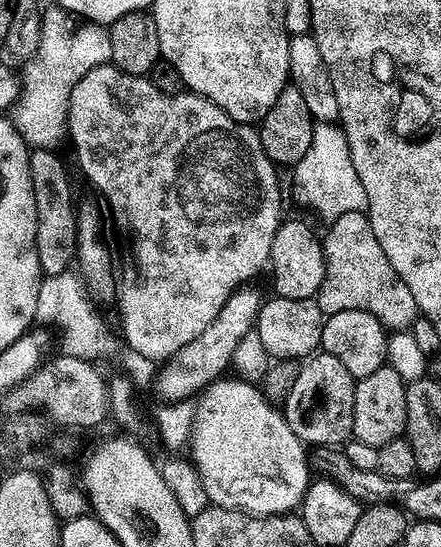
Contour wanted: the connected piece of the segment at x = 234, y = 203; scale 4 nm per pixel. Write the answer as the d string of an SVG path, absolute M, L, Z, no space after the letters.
M108 62L97 66L93 70L89 70L89 74L85 74L85 78L81 78L81 82L77 82L77 86L73 86L73 94L69 102L69 110L67 111L67 131L69 133L69 144L75 147L75 160L79 163L81 171L87 175L87 180L91 184L96 184L103 191L103 196L107 199L107 204L111 207L111 216L115 219L115 224L123 232L131 232L131 244L135 247L135 264L131 260L127 260L121 264L121 271L117 276L117 305L119 304L119 320L123 323L121 336L127 341L129 346L137 350L140 354L145 354L153 362L162 362L168 360L173 354L177 354L177 350L181 350L181 346L185 346L185 342L193 342L193 338L197 338L197 334L201 334L201 330L205 330L205 326L209 326L217 318L217 314L221 314L221 306L225 306L225 302L229 302L229 298L233 293L238 292L251 279L258 274L259 271L268 267L271 258L271 247L273 246L273 234L277 234L279 225L284 219L283 213L283 192L279 189L279 176L276 165L271 163L269 157L263 152L261 146L261 138L258 131L250 124L242 124L233 118L229 118L229 114L225 114L225 110L221 110L213 102L209 102L204 96L196 96L190 90L184 90L175 96L169 94L161 94L161 90L157 90L157 86L153 86L153 82L147 76L134 76L133 74L125 74L120 68L116 68L114 64Z

